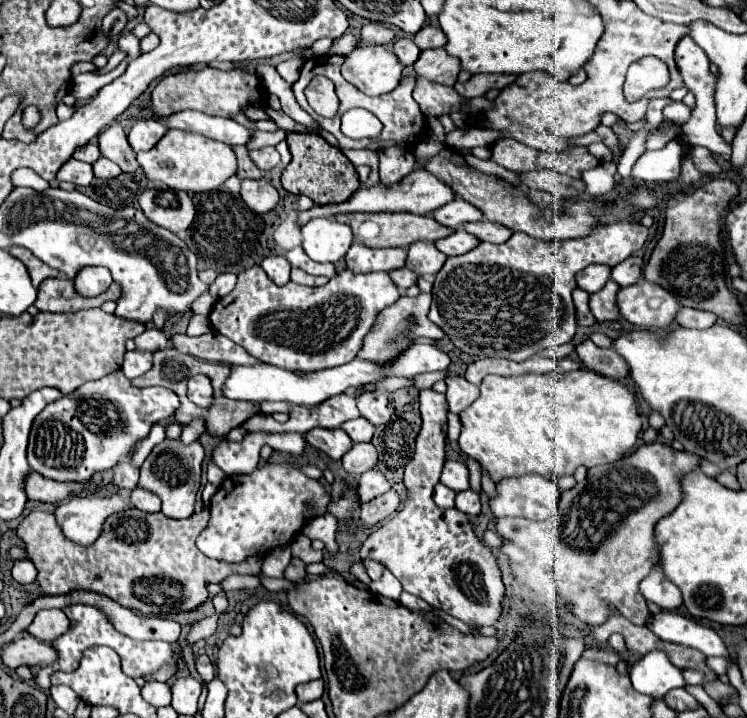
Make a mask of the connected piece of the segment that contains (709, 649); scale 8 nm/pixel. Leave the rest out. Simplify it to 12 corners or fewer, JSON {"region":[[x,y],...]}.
{"region":[[681,613],[651,615],[647,627],[663,641],[729,657],[711,627]]}

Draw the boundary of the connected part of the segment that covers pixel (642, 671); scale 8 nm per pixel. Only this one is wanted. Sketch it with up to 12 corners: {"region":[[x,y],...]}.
{"region":[[651,651],[631,667],[635,691],[657,699],[685,687],[667,655]]}

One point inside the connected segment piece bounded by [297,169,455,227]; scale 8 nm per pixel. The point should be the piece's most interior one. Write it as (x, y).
(420, 192)

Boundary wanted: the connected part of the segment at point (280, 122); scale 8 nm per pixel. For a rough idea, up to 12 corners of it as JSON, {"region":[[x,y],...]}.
{"region":[[267,111],[283,131],[295,131],[295,121],[283,111]]}

